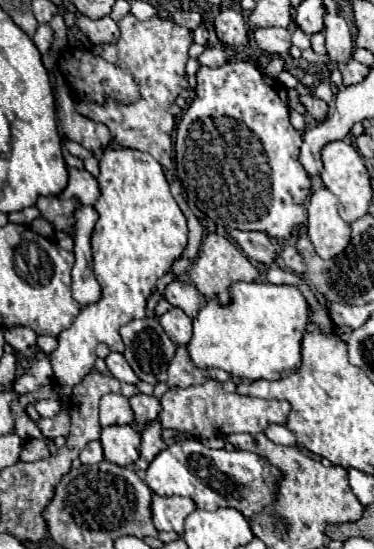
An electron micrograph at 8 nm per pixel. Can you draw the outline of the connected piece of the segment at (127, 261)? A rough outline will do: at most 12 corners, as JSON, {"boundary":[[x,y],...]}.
{"boundary":[[106,148],[94,204],[102,298],[50,354],[60,384],[124,352],[188,228],[162,166]]}

